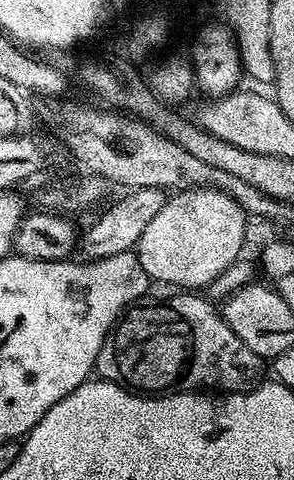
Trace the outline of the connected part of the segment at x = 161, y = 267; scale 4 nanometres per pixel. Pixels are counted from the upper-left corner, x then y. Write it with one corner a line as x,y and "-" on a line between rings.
190,188
186,192
171,195
160,206
160,214
144,226
136,245
136,255
144,274
148,274
155,285
171,284
174,290
202,290
213,284
214,279
235,260
243,255
242,243
248,236
248,217
239,204
228,194
215,188

